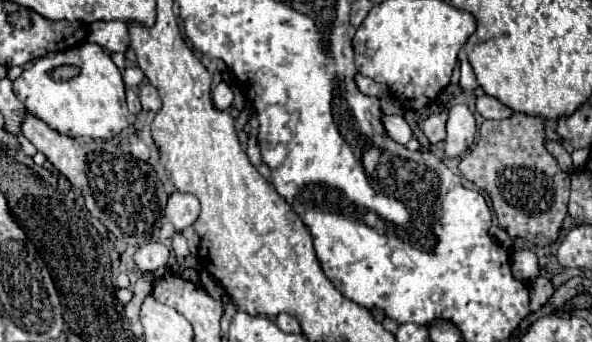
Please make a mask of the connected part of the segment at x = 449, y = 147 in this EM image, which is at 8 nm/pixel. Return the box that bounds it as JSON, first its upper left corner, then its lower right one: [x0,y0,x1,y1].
[445,104,475,158]

